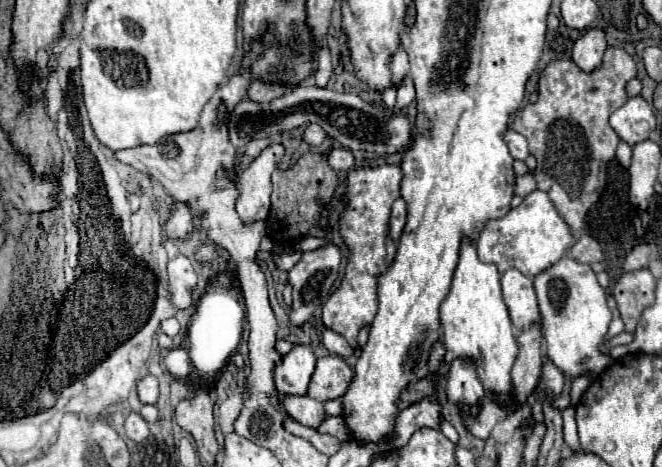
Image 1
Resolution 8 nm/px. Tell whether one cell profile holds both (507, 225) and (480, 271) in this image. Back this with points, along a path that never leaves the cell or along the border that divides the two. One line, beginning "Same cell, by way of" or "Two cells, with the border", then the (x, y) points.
Two cells, with the border (476, 241), (479, 259), (482, 260), (482, 262), (496, 264), (498, 270), (501, 273)

